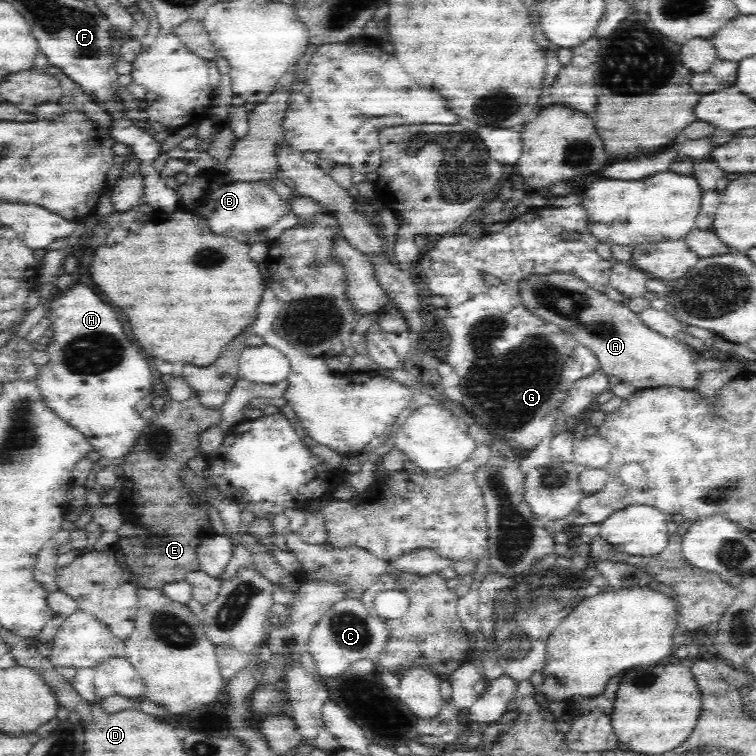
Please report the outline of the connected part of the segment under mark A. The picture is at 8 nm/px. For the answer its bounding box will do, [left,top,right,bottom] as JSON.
[520,275,699,390]

